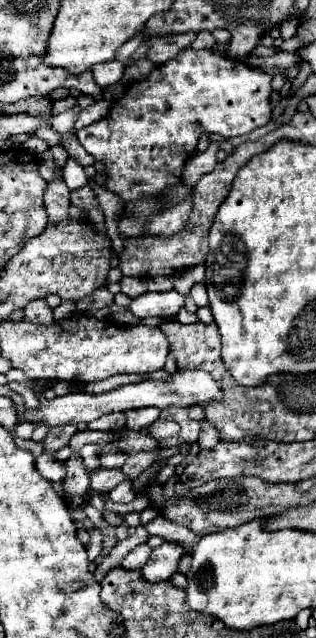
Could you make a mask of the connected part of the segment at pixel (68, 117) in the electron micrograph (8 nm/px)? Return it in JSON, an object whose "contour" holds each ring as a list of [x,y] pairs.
{"contour":[[[75,106],[75,108],[71,108],[71,110],[67,110],[67,112],[59,114],[59,116],[55,116],[53,122],[51,122],[53,130],[55,130],[57,134],[73,134],[73,124],[75,124],[79,112],[81,112],[81,108]]]}

